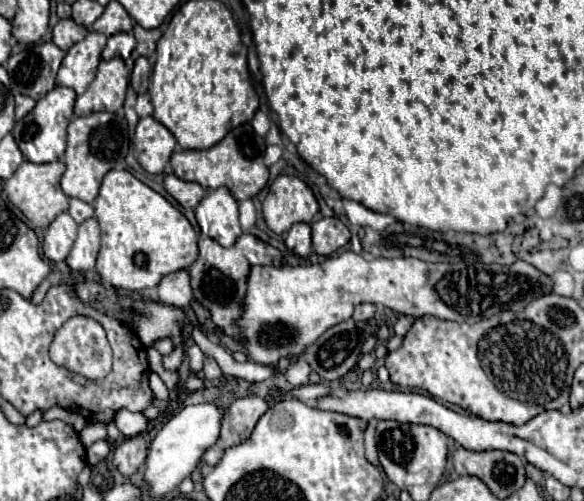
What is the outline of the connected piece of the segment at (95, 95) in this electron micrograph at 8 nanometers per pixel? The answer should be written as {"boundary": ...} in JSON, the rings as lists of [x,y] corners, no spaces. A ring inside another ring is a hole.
{"boundary":[[[122,58],[100,61],[96,79],[90,87],[76,99],[74,113],[90,115],[94,111],[118,111],[124,105],[124,95],[128,89],[128,69]]]}

